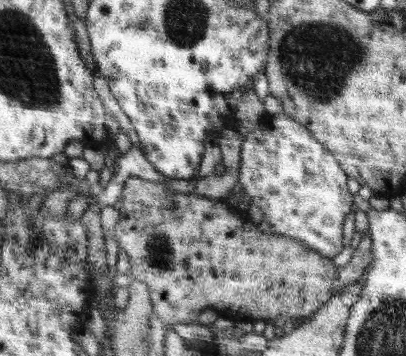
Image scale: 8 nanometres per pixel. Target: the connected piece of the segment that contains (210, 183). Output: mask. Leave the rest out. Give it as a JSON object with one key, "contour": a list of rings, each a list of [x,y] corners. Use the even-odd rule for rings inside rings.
{"contour":[[[221,153],[225,173],[221,176],[205,176],[196,180],[193,193],[201,197],[213,200],[225,200],[238,183],[238,171],[240,170],[239,153]]]}

